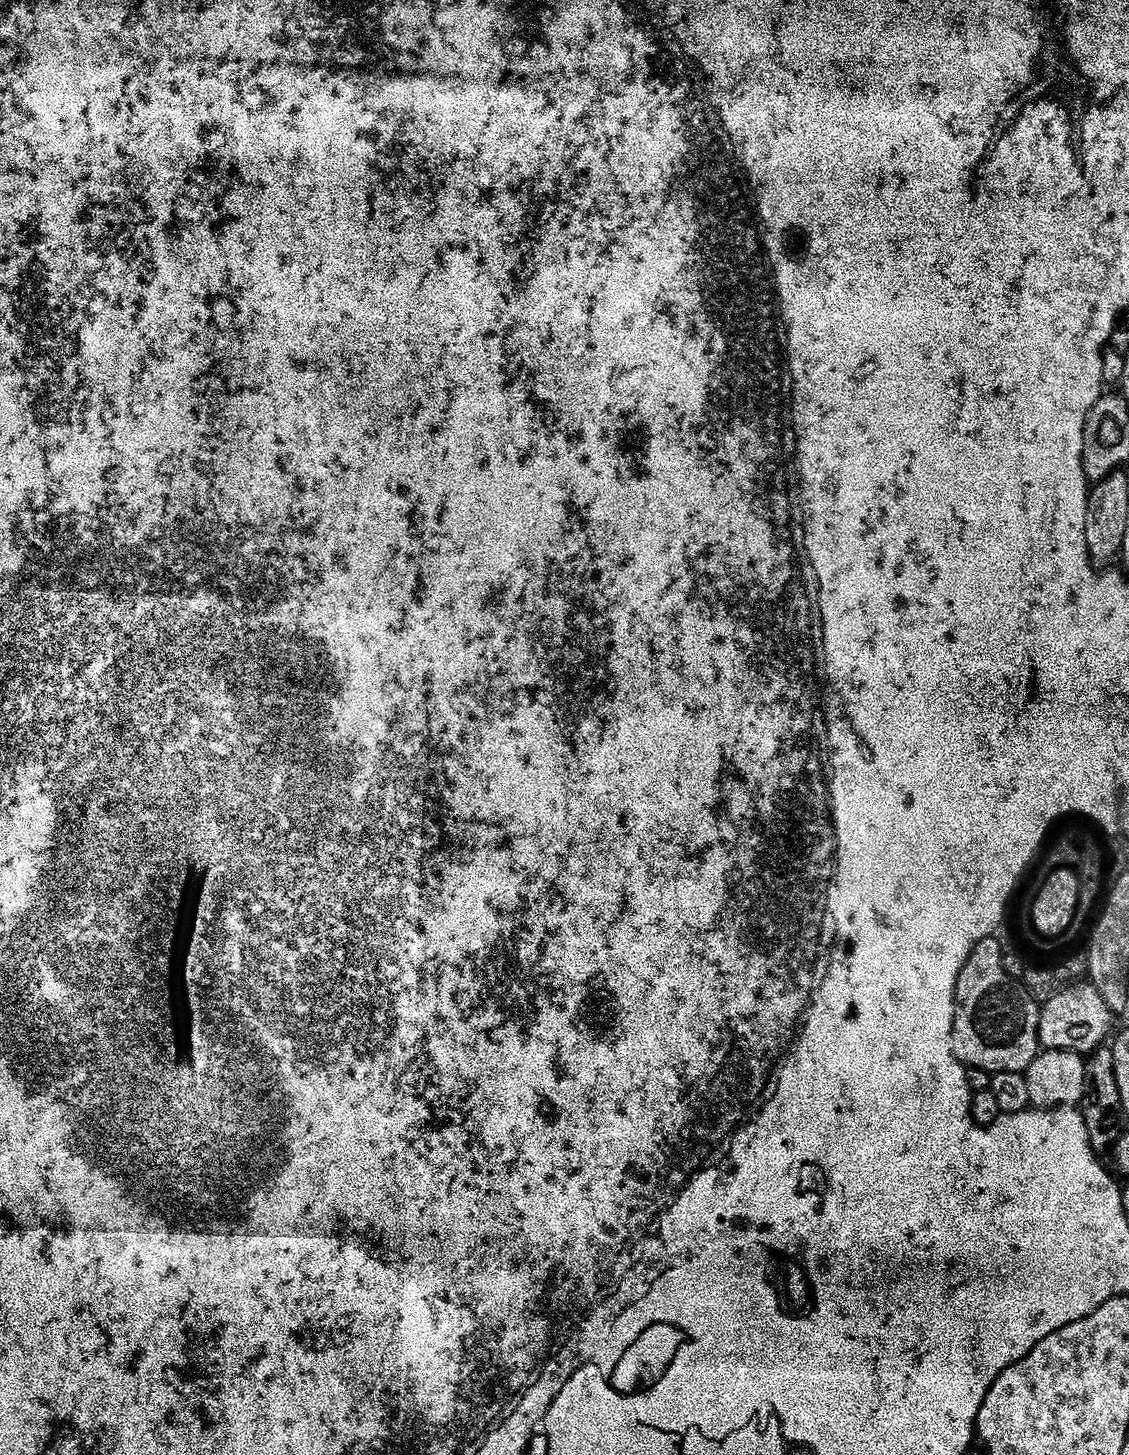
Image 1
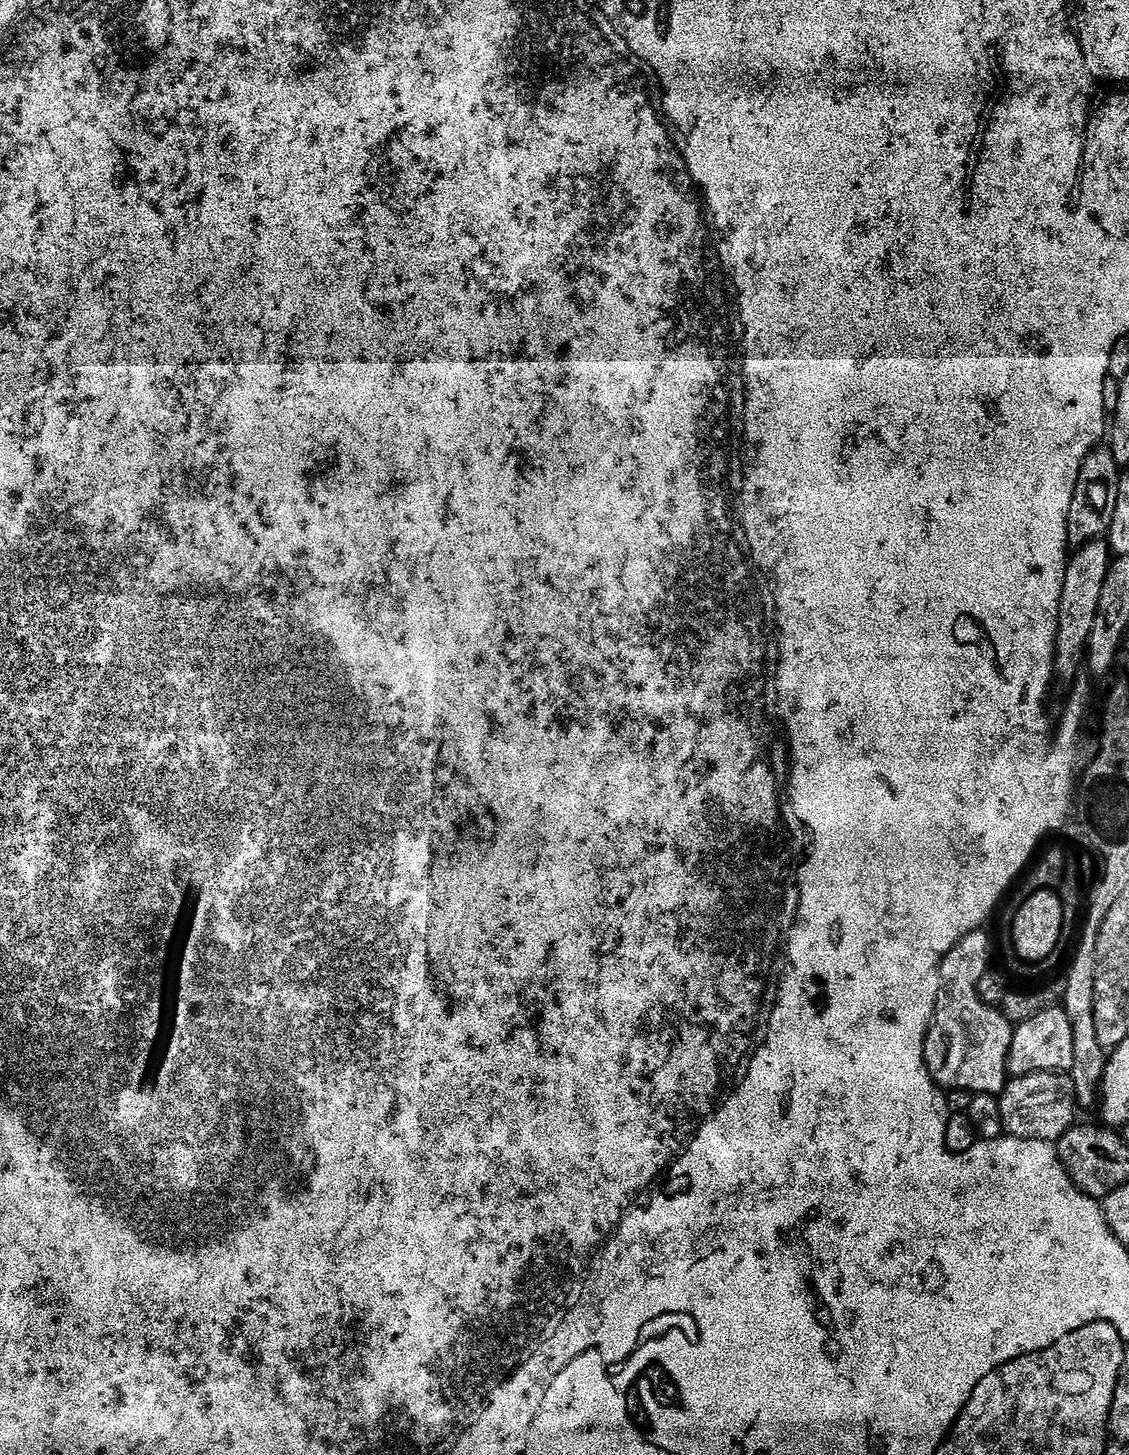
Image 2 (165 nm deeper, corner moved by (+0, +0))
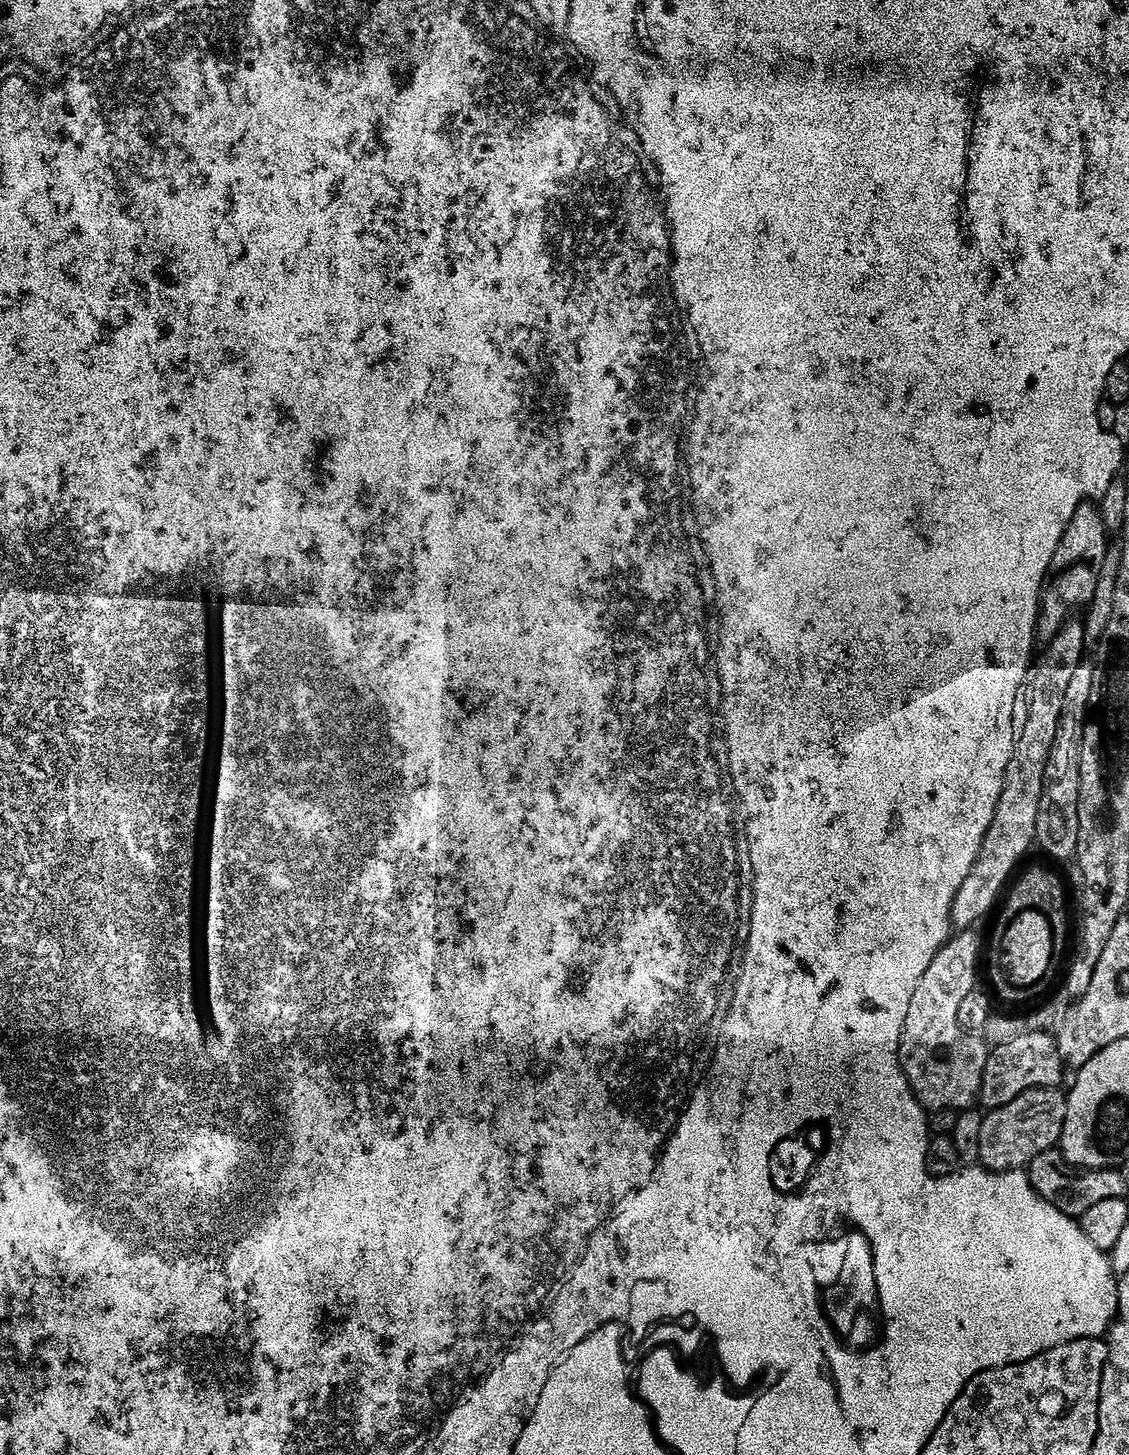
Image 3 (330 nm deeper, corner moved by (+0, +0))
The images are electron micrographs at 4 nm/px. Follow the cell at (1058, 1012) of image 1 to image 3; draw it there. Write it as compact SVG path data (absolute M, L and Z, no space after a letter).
M1052 1032L1025 1035L1015 1039L1013 1043L998 1045L989 1051L984 1081L978 1097L979 1103L984 1103L988 1110L1001 1108L1035 1088L1063 1085L1064 1072L1066 1073L1066 1065Z

